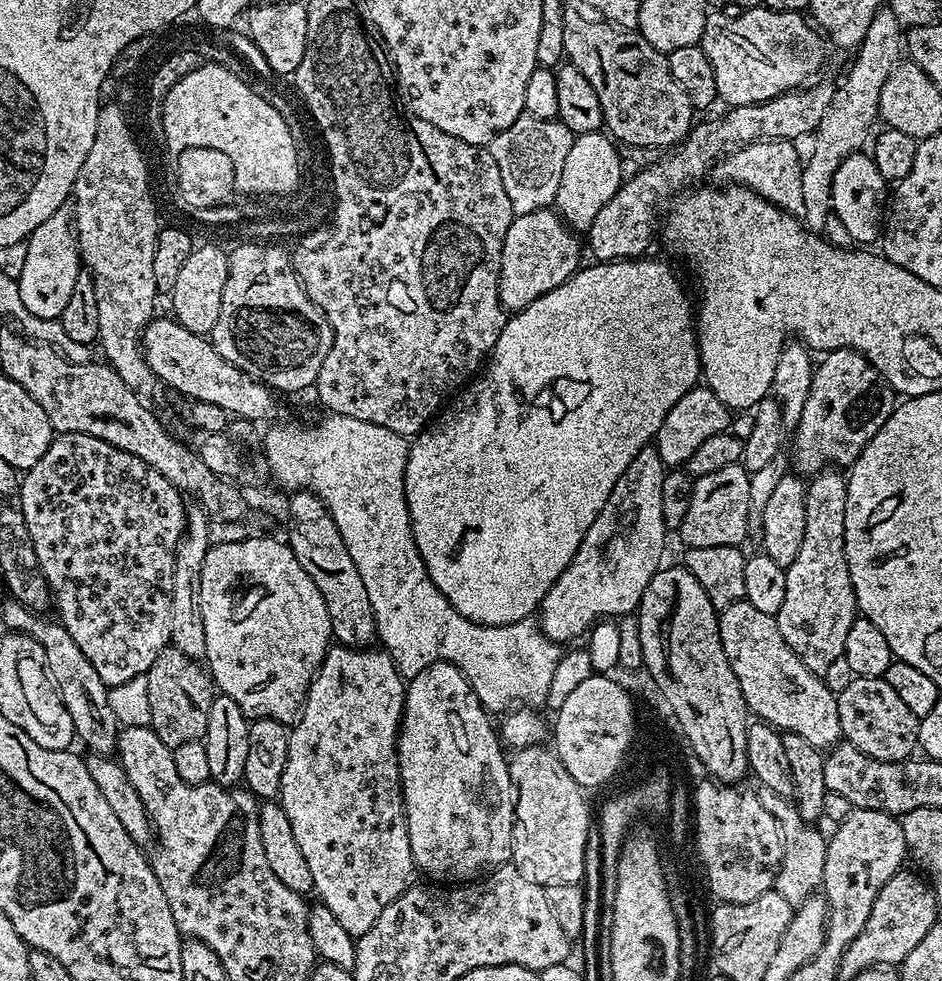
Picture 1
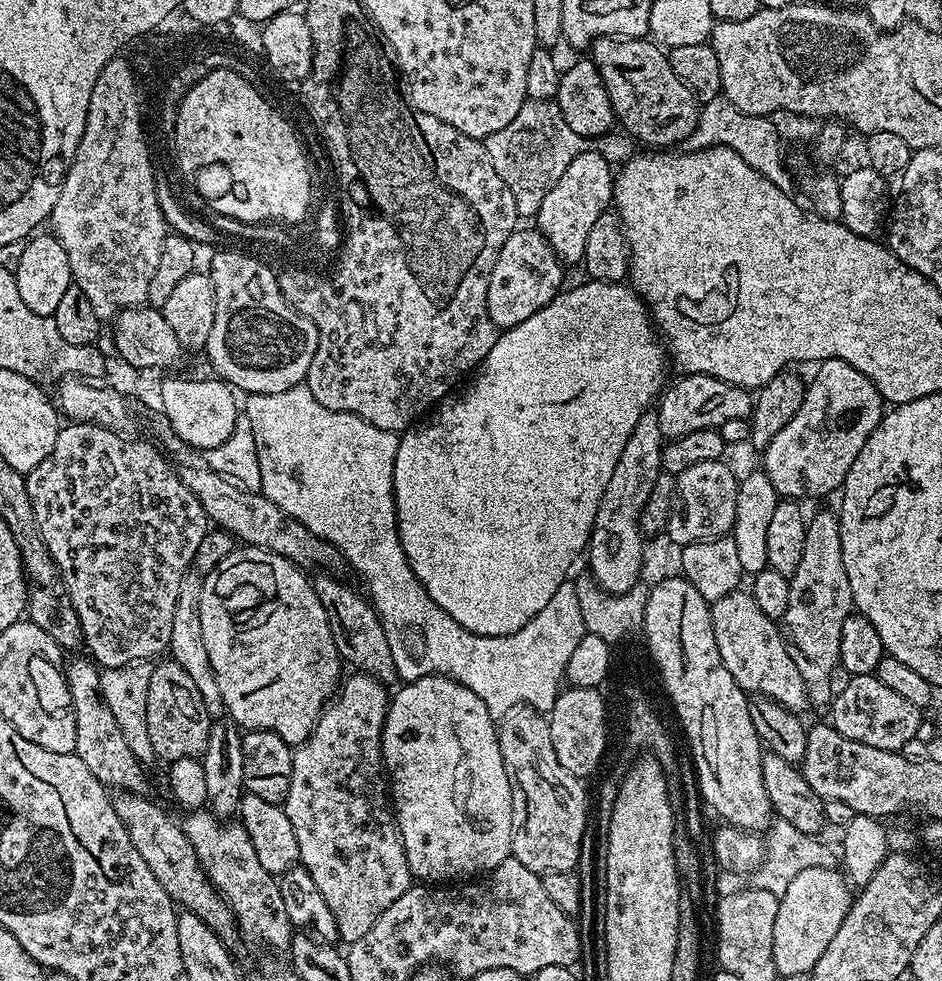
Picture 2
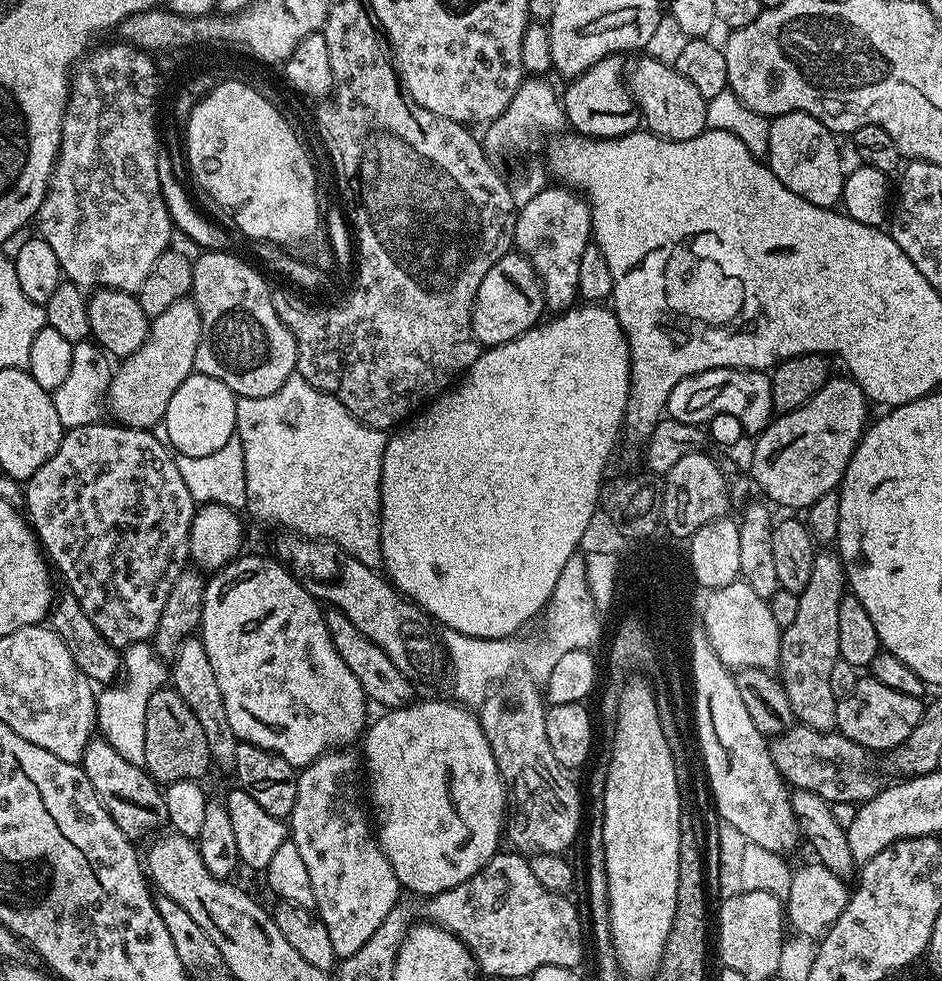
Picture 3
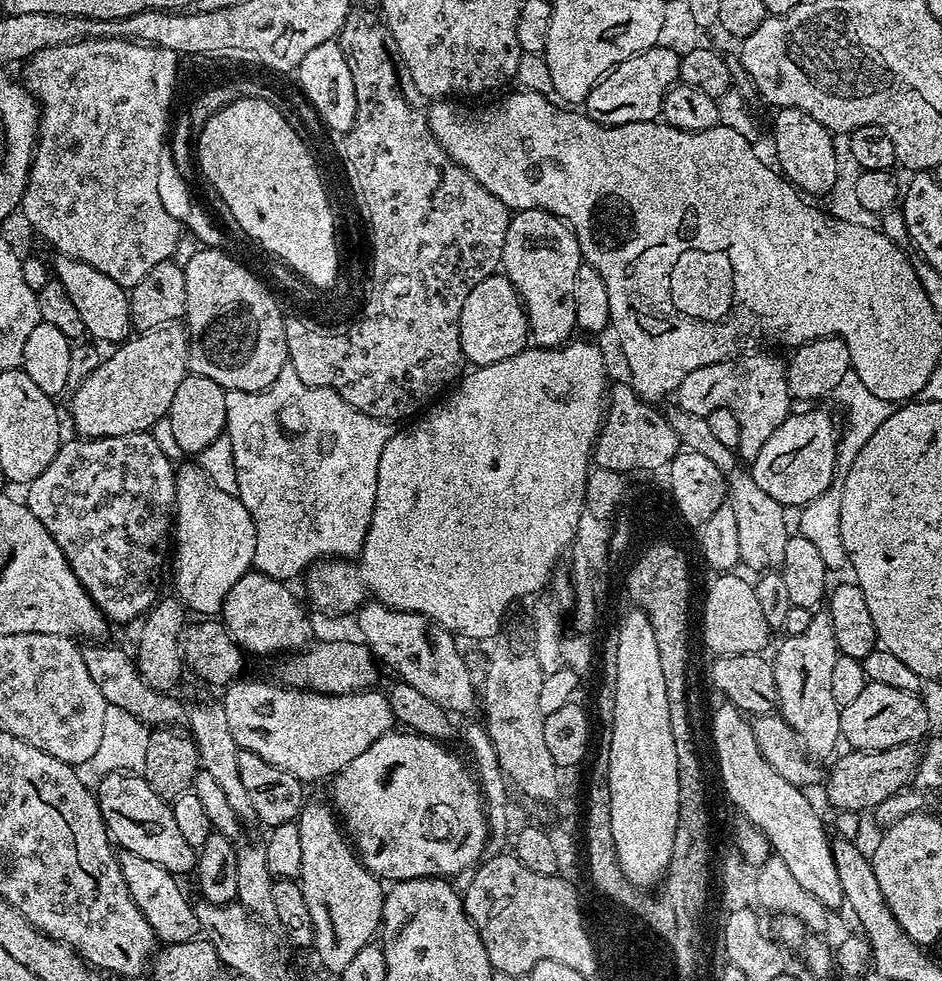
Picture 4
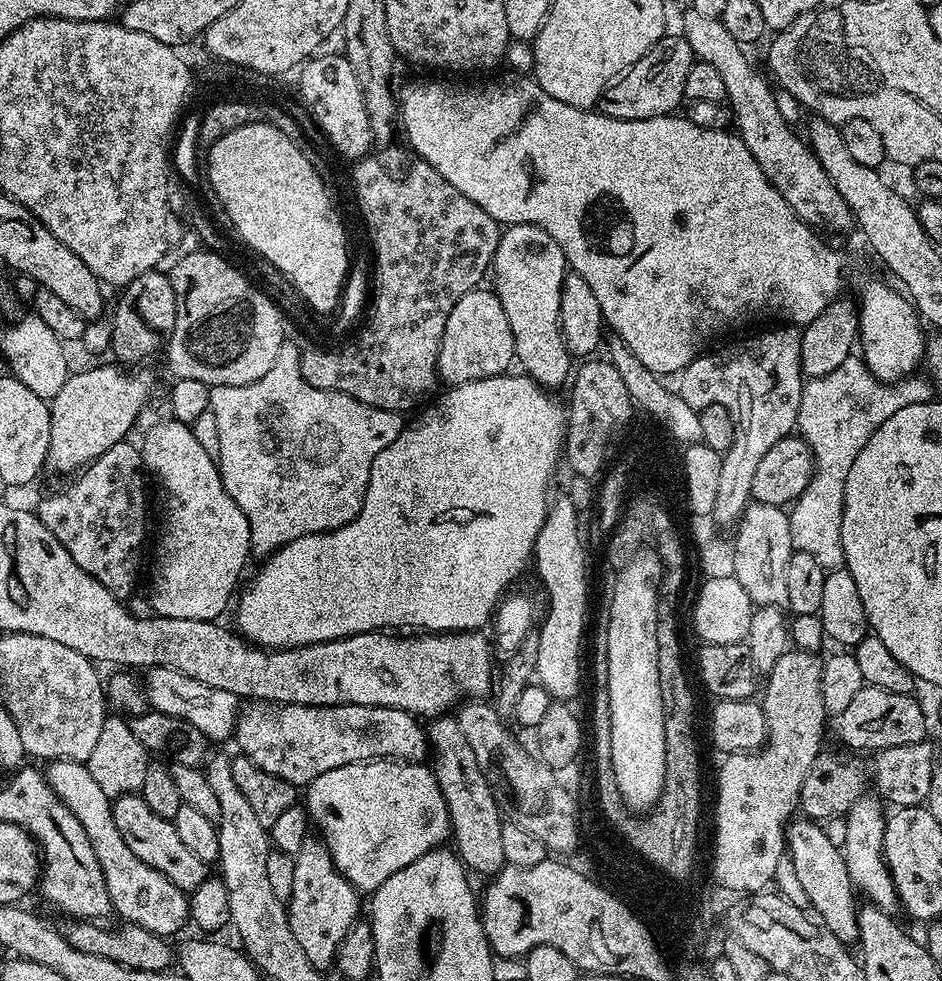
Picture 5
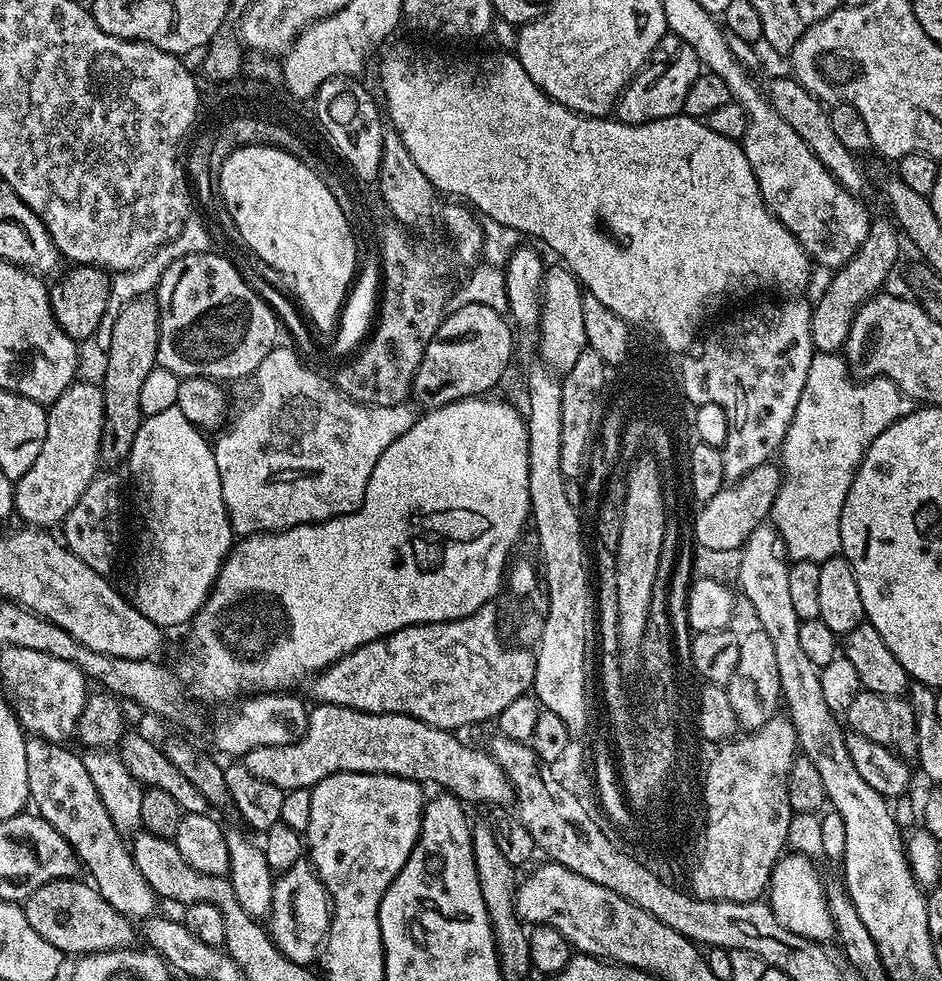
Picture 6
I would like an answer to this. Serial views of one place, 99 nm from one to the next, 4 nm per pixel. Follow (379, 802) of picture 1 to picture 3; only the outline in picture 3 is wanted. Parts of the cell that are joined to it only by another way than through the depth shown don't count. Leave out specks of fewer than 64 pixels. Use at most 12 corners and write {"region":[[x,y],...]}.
{"region":[[325,750],[297,775],[290,838],[337,958],[401,899],[362,760]]}

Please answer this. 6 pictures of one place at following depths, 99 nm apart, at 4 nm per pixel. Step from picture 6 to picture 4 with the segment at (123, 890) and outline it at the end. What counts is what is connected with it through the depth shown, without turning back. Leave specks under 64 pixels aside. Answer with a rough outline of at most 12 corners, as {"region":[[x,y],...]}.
{"region":[[121,851],[126,890],[157,941],[195,940],[200,923],[179,879]]}

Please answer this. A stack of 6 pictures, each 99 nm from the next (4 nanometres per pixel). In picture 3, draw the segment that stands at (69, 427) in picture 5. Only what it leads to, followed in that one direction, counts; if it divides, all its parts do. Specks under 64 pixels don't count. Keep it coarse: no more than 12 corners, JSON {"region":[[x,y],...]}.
{"region":[[190,298],[151,317],[112,373],[107,407],[152,430],[194,372],[202,318]]}

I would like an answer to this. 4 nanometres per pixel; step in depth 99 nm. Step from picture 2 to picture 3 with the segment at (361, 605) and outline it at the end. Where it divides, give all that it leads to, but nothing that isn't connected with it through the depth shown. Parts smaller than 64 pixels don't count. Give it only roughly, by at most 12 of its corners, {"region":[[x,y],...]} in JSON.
{"region":[[337,608],[334,650],[381,709],[413,703],[413,681]]}

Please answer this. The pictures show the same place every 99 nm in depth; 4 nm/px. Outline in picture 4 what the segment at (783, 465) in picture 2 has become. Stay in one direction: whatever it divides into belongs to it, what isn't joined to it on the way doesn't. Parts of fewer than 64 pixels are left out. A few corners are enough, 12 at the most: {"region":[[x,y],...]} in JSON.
{"region":[[793,411],[750,462],[754,482],[803,506],[837,475],[838,424]]}

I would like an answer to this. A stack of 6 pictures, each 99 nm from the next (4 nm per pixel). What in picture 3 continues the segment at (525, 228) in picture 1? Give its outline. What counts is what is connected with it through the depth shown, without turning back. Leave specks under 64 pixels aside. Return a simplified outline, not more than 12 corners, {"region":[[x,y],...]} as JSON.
{"region":[[507,252],[472,307],[481,346],[497,348],[541,323],[544,287]]}

